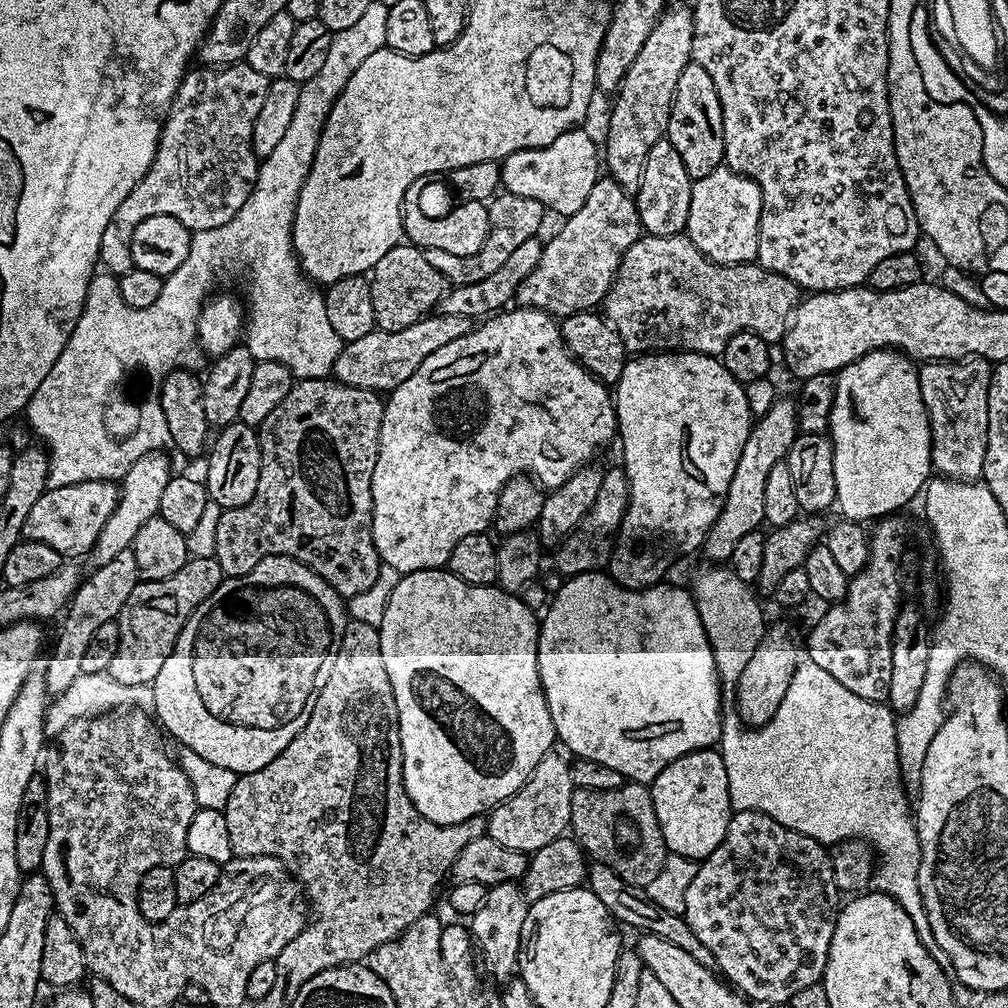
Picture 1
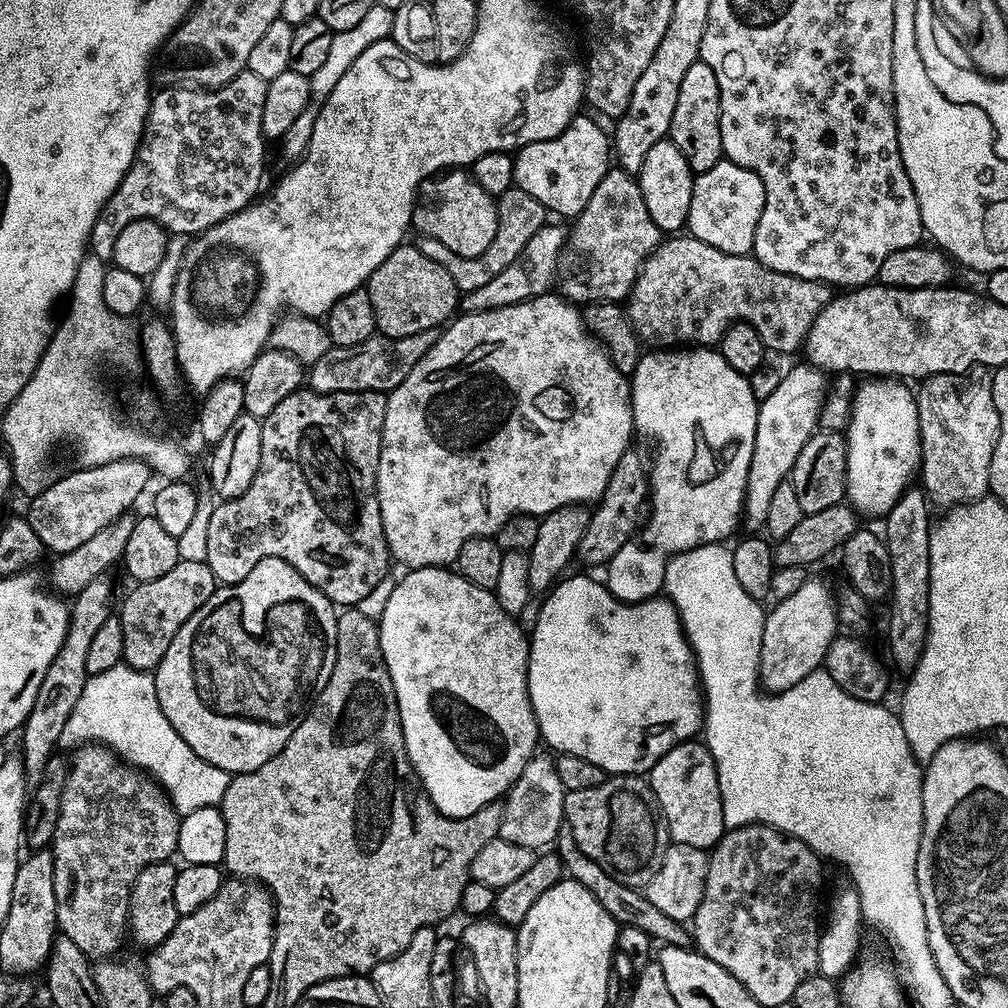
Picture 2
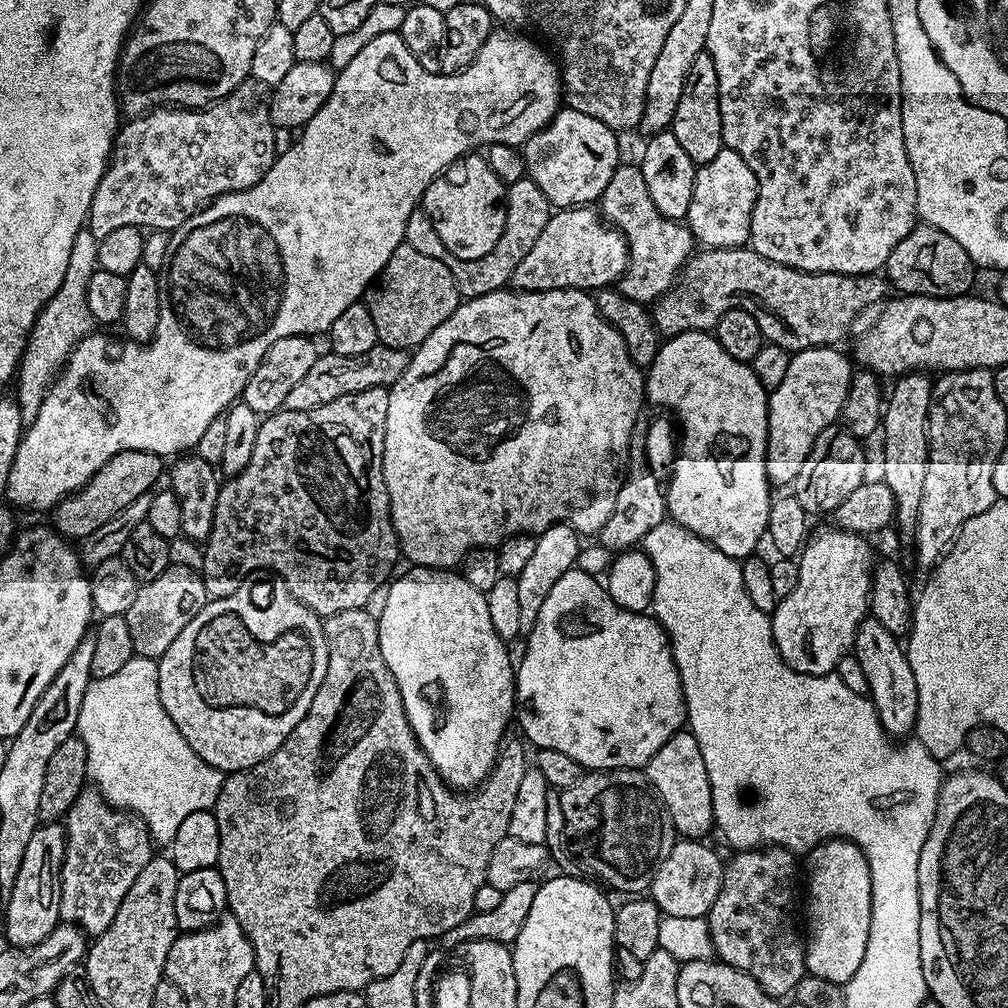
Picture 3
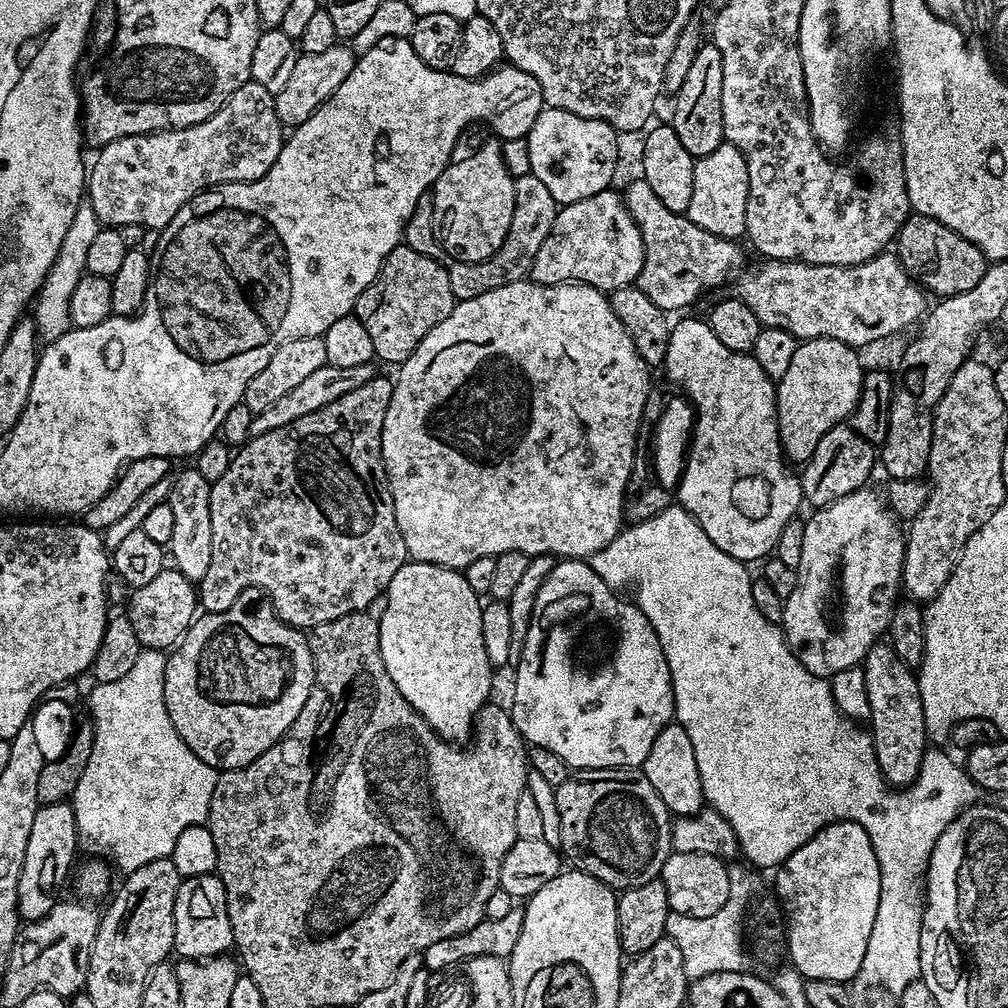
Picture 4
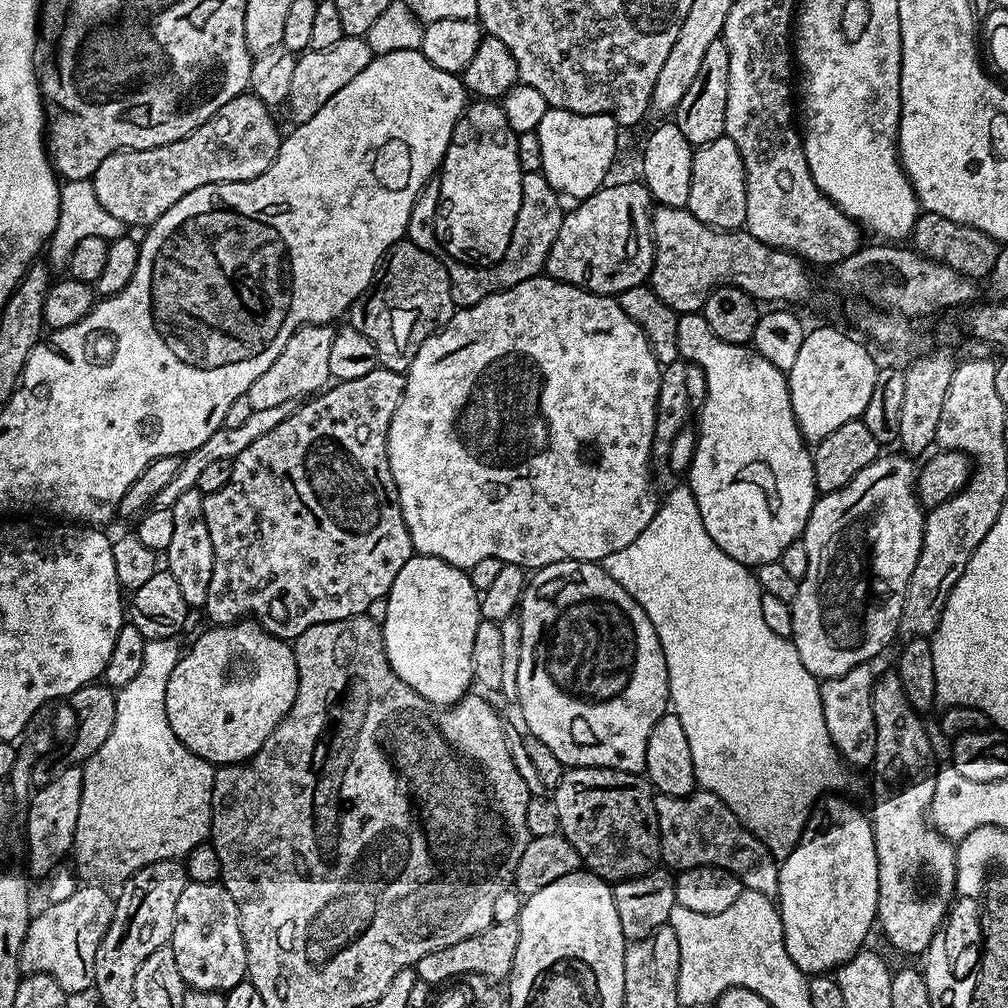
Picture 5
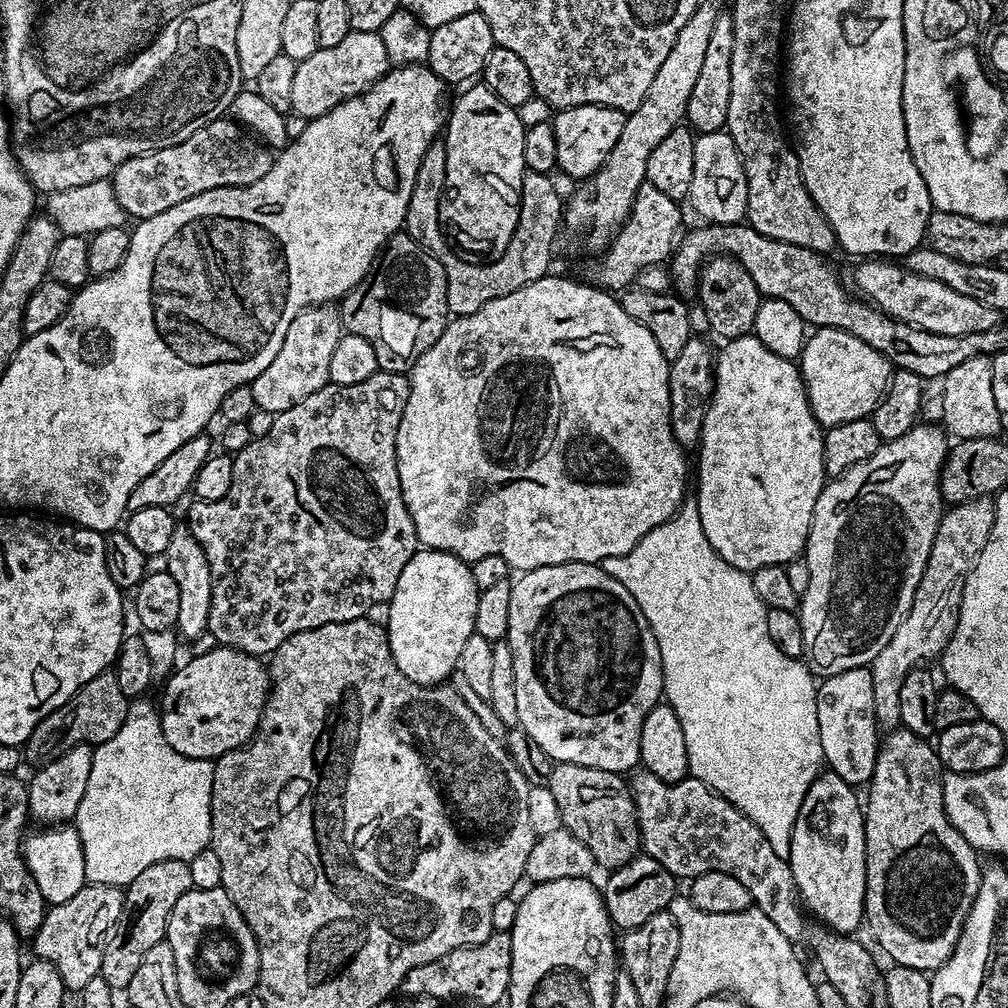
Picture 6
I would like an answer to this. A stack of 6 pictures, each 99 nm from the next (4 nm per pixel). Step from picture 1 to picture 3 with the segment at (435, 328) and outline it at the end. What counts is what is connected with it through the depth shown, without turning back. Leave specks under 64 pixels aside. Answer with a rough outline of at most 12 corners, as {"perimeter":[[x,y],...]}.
{"perimeter":[[381,343],[366,354],[317,355],[283,410],[389,389],[410,359]]}

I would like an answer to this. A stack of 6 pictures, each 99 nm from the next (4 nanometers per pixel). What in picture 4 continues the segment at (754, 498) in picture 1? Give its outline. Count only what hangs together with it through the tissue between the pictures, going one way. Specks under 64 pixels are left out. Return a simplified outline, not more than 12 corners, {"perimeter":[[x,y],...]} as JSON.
{"perimeter":[[797,343],[776,384],[780,449],[807,464],[845,423],[865,373],[857,349]]}

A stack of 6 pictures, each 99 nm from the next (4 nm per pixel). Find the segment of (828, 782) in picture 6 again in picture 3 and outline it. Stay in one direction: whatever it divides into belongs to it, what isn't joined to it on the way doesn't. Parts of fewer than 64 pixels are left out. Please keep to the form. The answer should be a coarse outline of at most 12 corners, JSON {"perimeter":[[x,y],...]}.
{"perimeter":[[853,840],[806,853],[807,975],[862,966],[872,879]]}

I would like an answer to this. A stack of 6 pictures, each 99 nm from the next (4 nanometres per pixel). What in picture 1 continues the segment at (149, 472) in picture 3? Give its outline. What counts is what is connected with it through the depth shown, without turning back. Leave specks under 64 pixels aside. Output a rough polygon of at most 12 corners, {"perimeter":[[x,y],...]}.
{"perimeter":[[111,480],[48,488],[24,536],[87,557],[120,489]]}

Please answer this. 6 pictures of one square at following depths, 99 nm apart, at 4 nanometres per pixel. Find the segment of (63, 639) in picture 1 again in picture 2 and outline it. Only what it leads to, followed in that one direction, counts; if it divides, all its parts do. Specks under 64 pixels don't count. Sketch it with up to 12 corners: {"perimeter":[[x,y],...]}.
{"perimeter":[[108,578],[71,601],[20,740],[29,781],[57,751],[89,678],[86,653],[113,614]]}

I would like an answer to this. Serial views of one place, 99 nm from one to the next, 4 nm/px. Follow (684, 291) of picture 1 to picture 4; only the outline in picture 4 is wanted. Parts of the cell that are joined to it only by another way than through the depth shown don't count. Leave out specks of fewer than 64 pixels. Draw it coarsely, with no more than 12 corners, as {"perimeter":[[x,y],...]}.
{"perimeter":[[891,251],[759,261],[735,299],[765,328],[857,350],[925,315]]}

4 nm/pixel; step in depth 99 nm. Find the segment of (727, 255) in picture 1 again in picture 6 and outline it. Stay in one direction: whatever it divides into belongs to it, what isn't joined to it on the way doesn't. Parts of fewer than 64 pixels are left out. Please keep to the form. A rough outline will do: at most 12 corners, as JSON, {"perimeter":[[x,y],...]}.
{"perimeter":[[727,130],[694,142],[687,203],[709,224],[748,214],[746,170]]}

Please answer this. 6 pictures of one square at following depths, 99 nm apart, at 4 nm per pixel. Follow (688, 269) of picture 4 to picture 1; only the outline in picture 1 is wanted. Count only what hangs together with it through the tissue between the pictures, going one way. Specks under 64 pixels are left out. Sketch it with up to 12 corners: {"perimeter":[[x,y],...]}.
{"perimeter":[[607,174],[518,286],[553,318],[603,305],[642,235]]}

